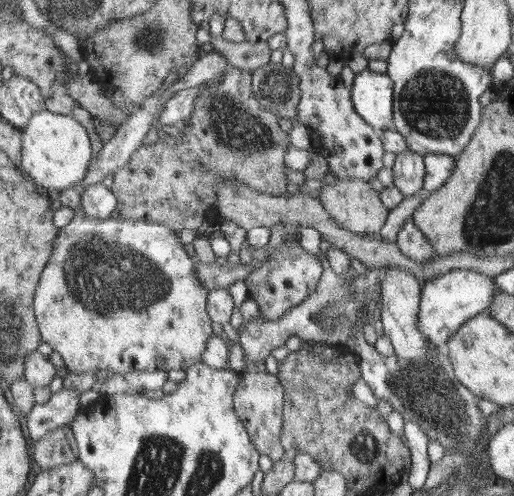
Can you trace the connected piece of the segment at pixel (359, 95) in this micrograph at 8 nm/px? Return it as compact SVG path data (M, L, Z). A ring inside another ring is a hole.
M370 69L355 74L351 95L355 109L377 131L395 124L395 82L390 75Z

